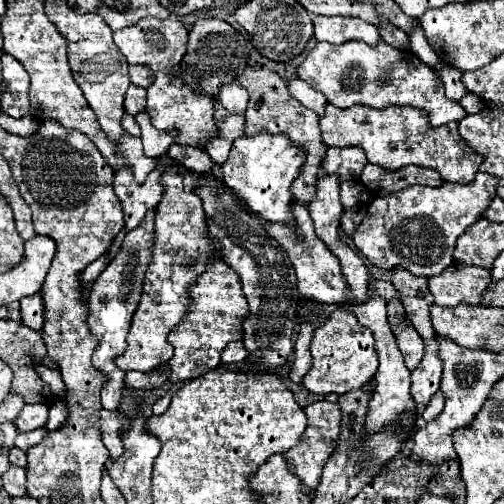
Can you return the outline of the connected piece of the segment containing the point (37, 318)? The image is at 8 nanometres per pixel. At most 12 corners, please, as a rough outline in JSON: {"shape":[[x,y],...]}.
{"shape":[[42,297],[20,299],[22,323],[34,331],[42,329]]}

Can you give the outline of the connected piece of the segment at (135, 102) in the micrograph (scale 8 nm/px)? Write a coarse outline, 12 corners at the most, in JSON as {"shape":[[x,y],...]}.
{"shape":[[130,85],[124,97],[128,115],[146,109],[146,89]]}

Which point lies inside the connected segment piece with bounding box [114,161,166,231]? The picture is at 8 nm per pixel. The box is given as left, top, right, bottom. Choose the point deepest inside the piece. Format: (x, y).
(137, 200)

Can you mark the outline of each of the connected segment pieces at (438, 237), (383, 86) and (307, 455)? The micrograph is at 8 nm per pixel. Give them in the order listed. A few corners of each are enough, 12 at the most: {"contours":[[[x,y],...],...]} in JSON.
{"contours":[[[496,177],[370,201],[352,241],[372,265],[434,277]],[[384,41],[316,43],[298,77],[334,107],[466,117],[432,67]],[[316,401],[288,469],[314,495],[340,437],[338,403]]]}

